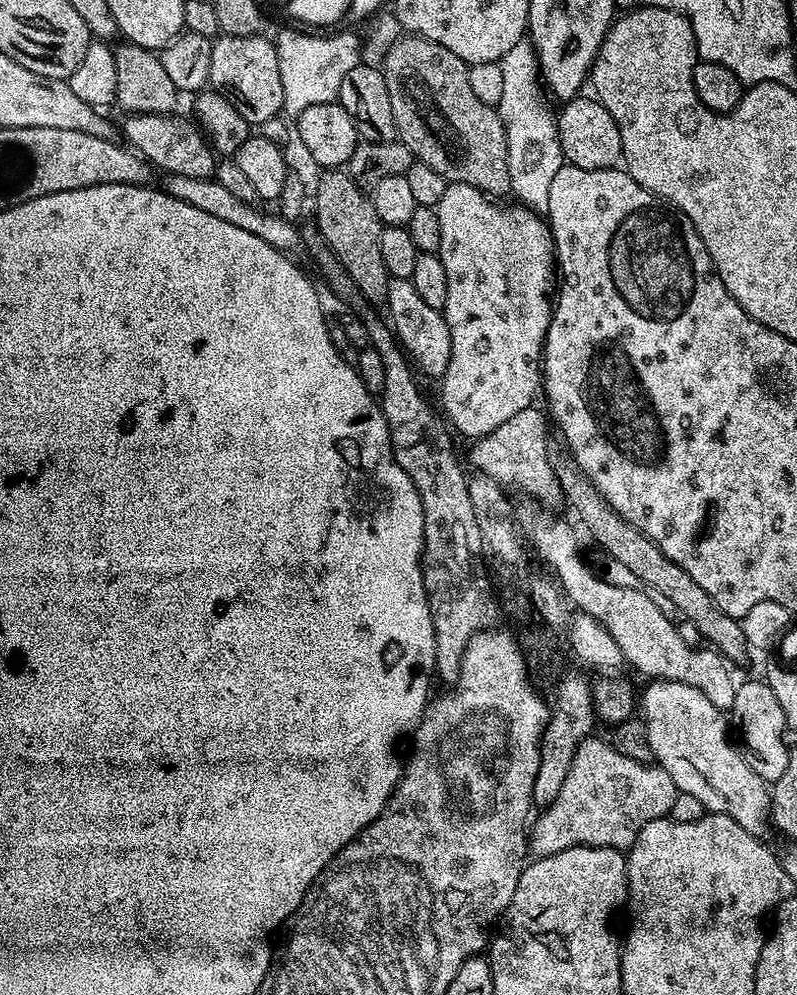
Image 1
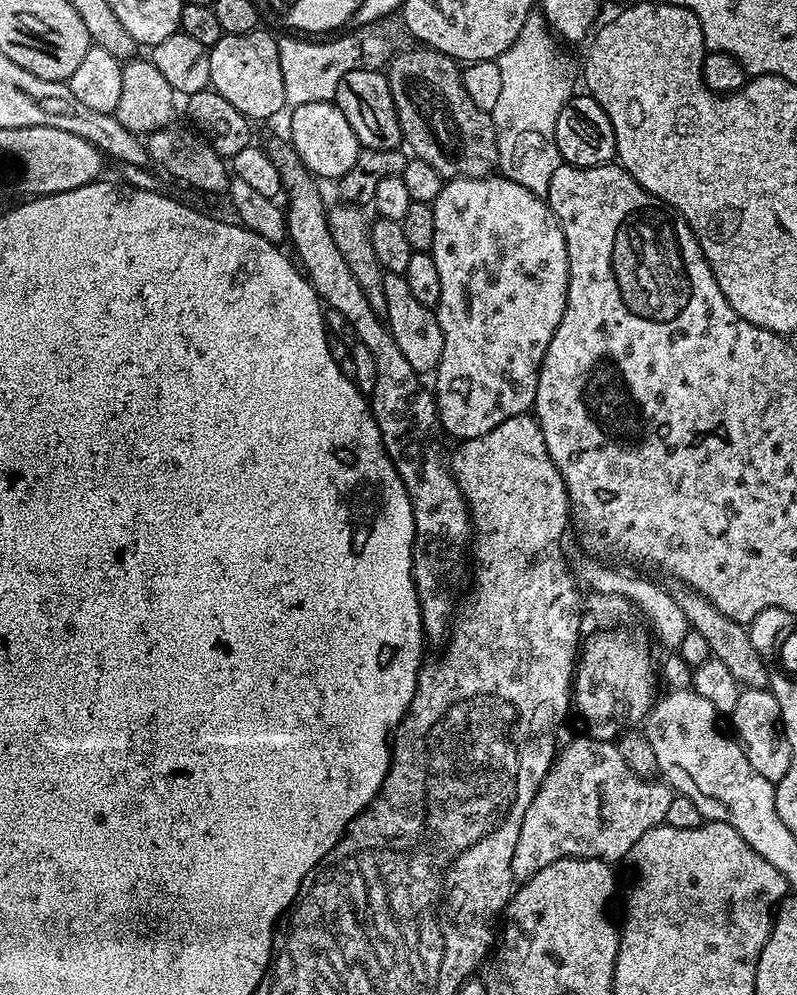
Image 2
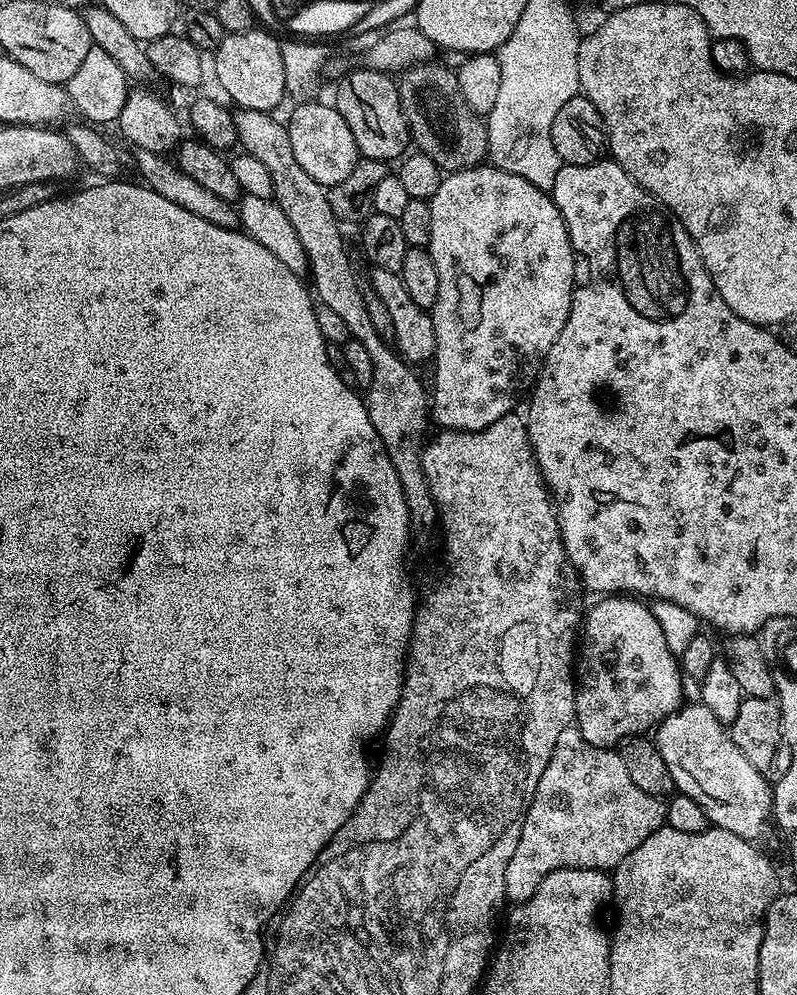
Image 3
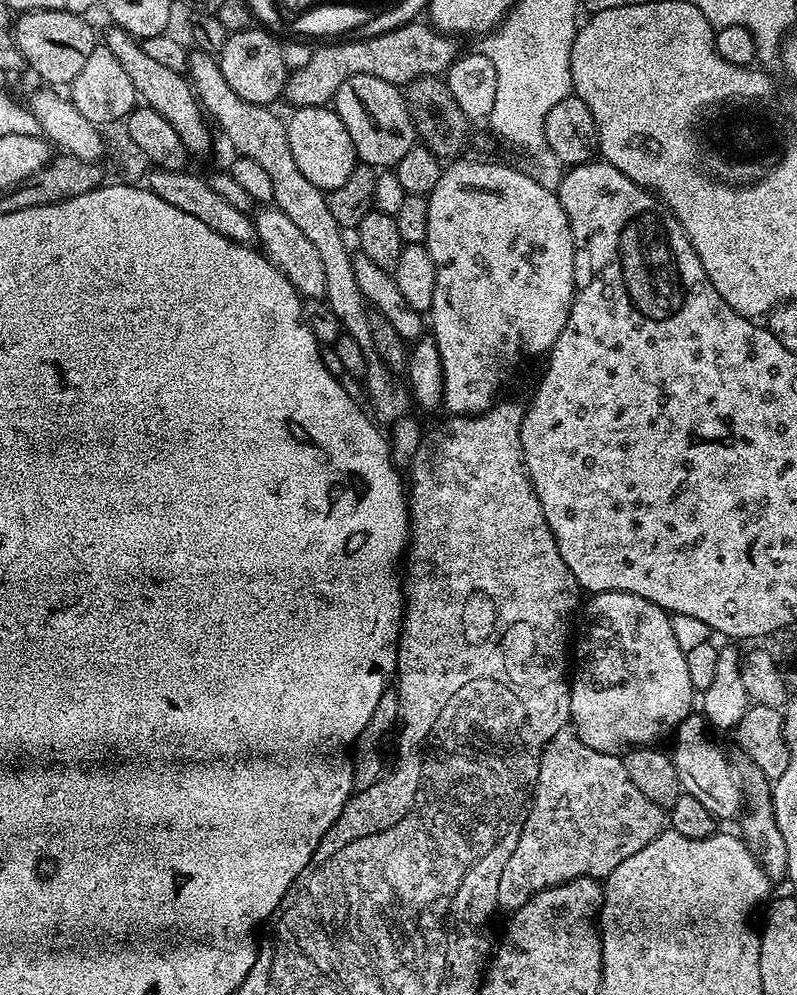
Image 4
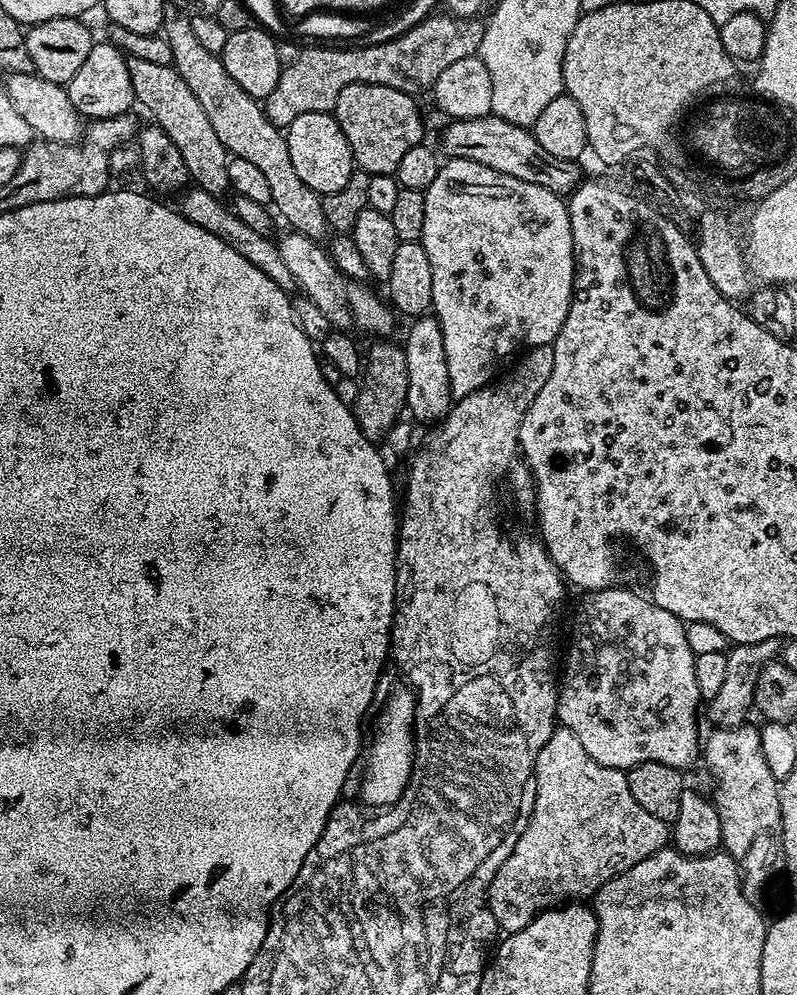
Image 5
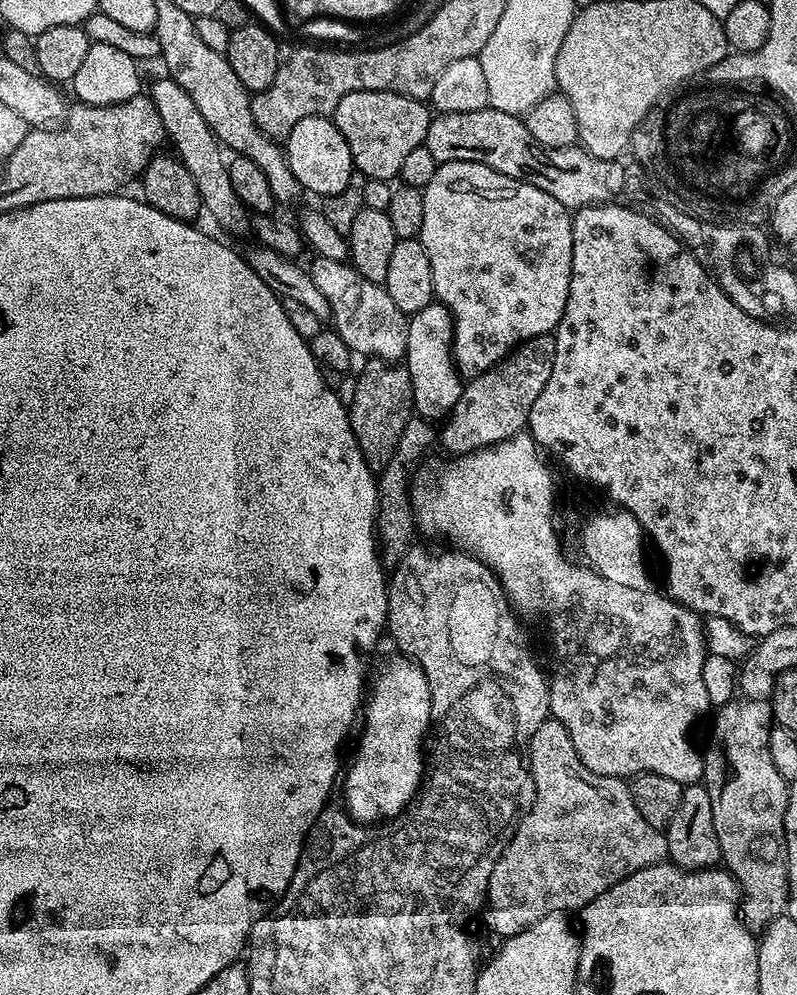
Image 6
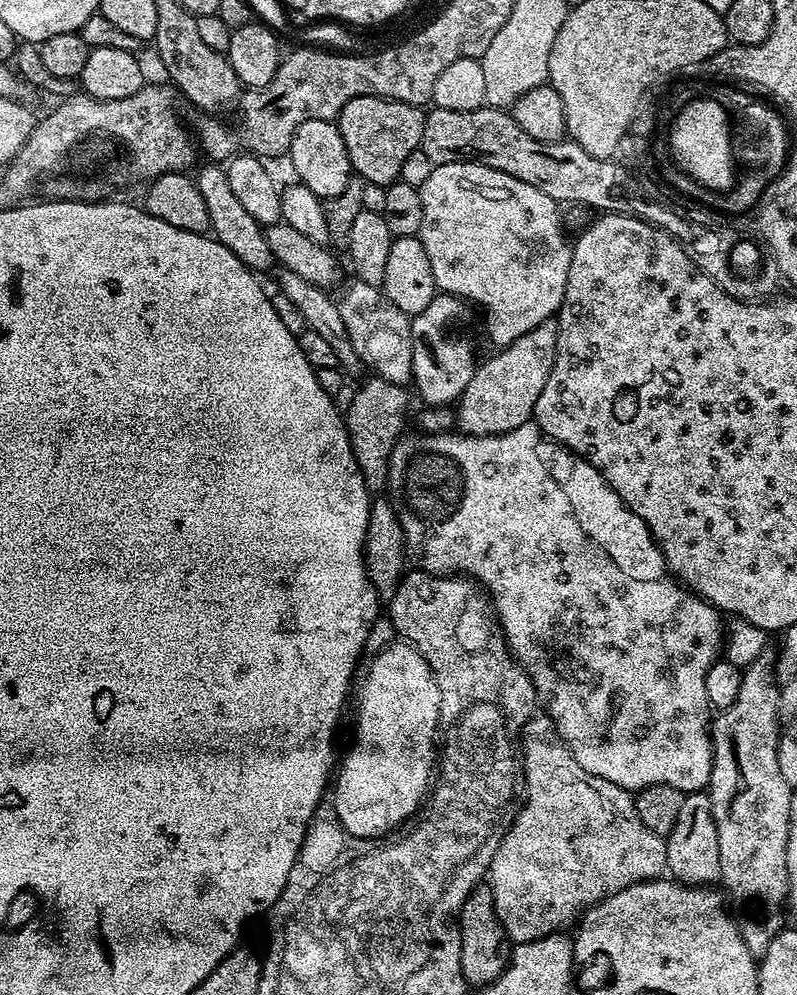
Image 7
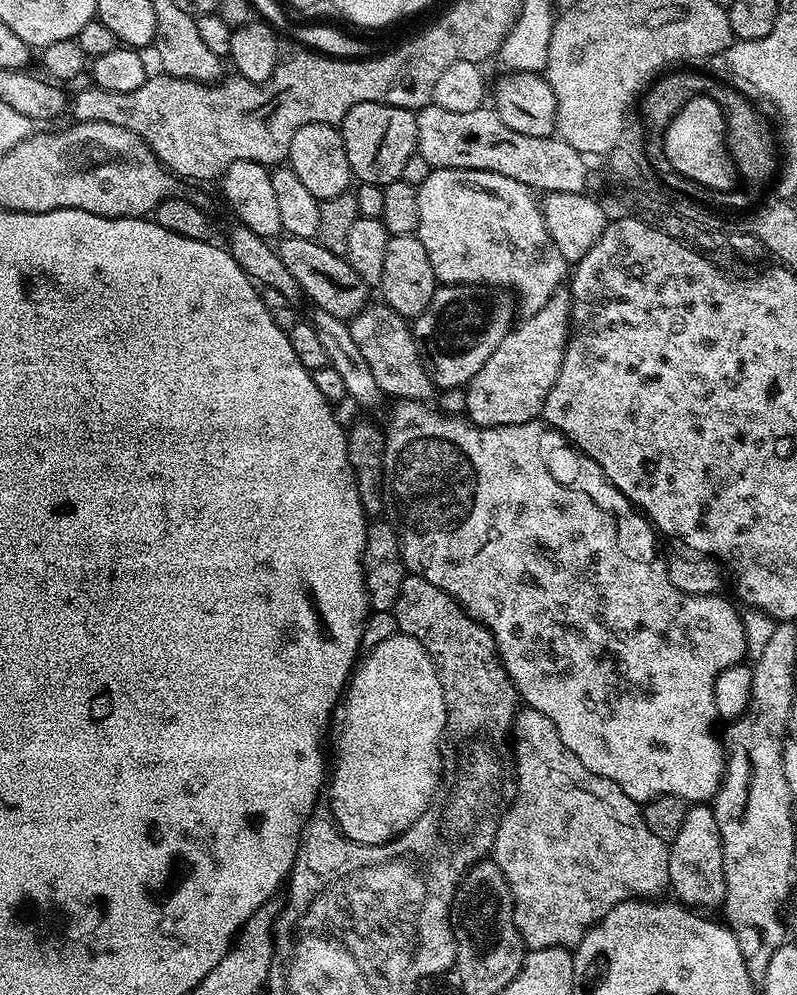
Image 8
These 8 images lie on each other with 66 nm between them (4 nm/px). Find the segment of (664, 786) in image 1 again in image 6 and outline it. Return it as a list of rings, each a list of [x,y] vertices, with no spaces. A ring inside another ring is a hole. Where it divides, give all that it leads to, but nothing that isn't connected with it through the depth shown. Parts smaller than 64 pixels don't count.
[[[543,720],[538,730],[534,730],[526,763],[534,778],[536,800],[516,827],[516,833],[508,840],[490,874],[486,911],[483,913],[485,922],[500,938],[518,934],[547,916],[579,913],[591,900],[598,898],[598,894],[610,890],[610,886],[635,872],[646,870],[648,866],[668,860],[667,835],[642,818],[634,804],[631,787],[619,776],[594,774],[594,770],[587,768],[582,758],[578,758],[570,734],[566,734],[557,720]]]

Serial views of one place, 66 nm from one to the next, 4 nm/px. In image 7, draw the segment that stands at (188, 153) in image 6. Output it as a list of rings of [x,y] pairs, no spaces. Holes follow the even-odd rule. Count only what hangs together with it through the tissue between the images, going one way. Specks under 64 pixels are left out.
[[[204,162],[204,165],[202,164],[195,169],[194,179],[198,186],[198,194],[202,194],[202,198],[206,201],[206,211],[210,213],[211,235],[222,246],[226,246],[226,250],[230,250],[230,254],[234,254],[253,272],[263,274],[268,267],[273,267],[274,264],[270,254],[270,246],[266,246],[264,228],[247,213],[238,202],[238,198],[230,191],[227,171],[216,162]]]

